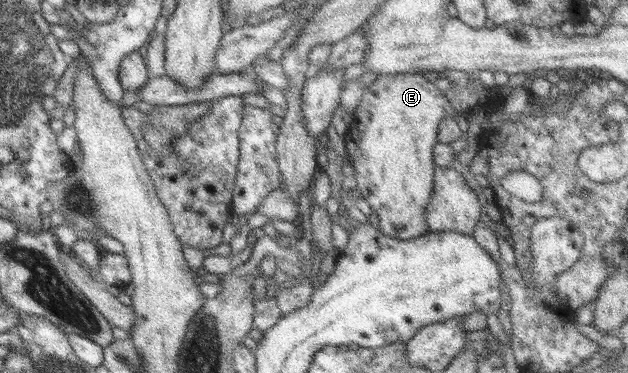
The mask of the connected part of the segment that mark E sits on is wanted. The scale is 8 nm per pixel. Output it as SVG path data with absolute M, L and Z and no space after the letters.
M420 74L378 75L367 85L359 105L353 111L352 121L341 139L345 143L345 160L353 166L355 189L377 217L377 230L386 237L409 240L428 229L425 223L425 205L432 191L432 176L435 165L432 163L432 150L436 145L437 125L445 117L463 117L455 112L444 95Z

